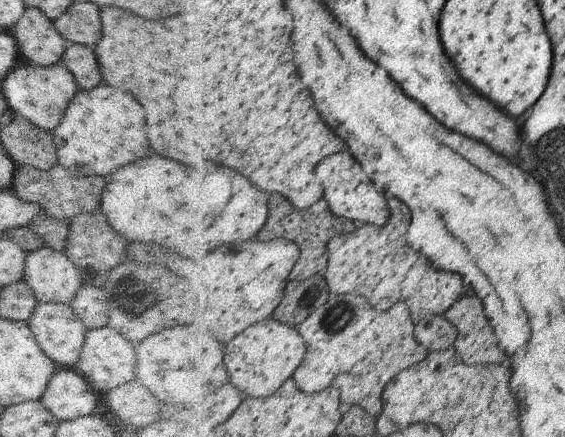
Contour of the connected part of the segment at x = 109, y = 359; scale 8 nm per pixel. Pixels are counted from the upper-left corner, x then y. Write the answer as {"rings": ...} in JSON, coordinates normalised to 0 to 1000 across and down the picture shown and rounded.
{"rings":[[[191,744],[150,764],[150,780],[140,826],[129,844],[143,856],[175,899],[184,906],[191,895],[241,867],[241,808],[237,789],[214,762]]]}

